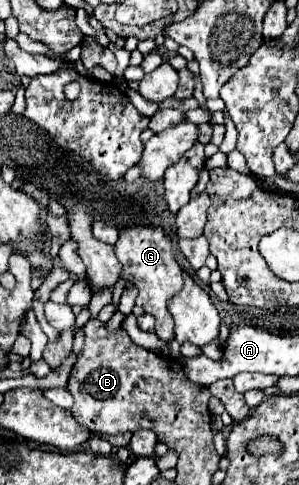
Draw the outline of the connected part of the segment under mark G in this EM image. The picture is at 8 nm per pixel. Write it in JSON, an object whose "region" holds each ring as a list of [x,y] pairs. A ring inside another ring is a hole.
{"region":[[[159,227],[125,229],[121,231],[119,241],[115,243],[115,253],[123,263],[123,279],[119,287],[125,281],[131,281],[139,289],[135,305],[141,305],[147,313],[155,317],[155,335],[163,341],[171,341],[175,337],[175,321],[167,309],[167,303],[183,289],[183,269],[175,259],[171,239]],[[163,275],[165,275],[165,281],[163,281]]]}

